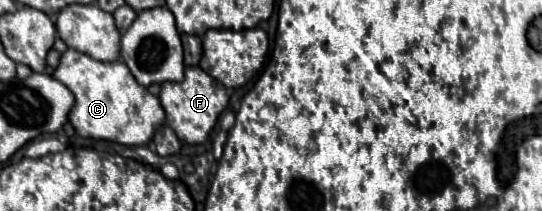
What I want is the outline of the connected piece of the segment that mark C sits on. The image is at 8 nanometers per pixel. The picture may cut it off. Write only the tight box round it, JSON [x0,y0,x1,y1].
[54,49,164,147]

